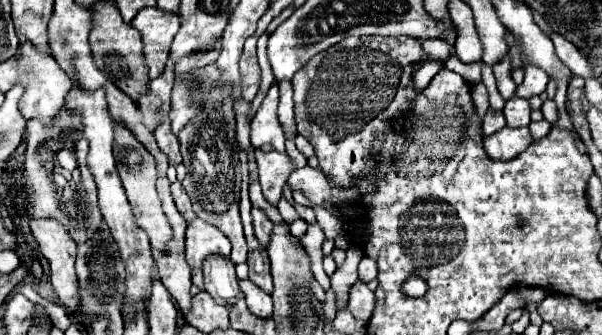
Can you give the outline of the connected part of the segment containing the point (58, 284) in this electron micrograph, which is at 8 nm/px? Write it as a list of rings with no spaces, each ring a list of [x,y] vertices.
[[[31,220],[31,232],[39,244],[41,254],[51,266],[51,284],[61,300],[61,304],[75,314],[79,310],[79,286],[75,274],[75,254],[77,246],[67,234],[67,230],[57,220]]]

